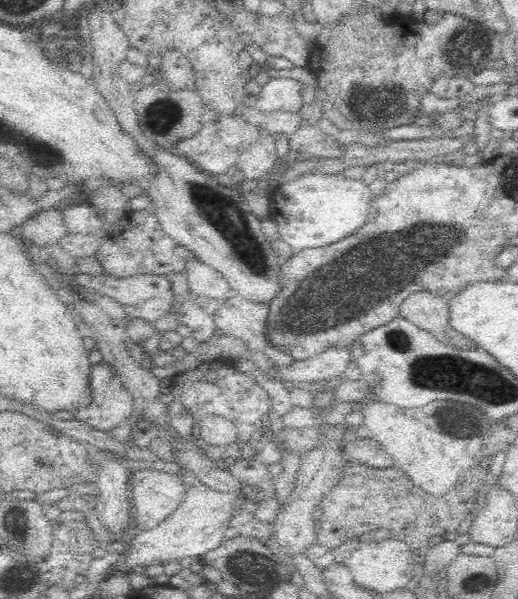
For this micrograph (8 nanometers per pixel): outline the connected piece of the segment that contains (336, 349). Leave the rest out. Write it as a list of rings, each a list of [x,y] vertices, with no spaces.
[[[329,344],[325,350],[317,352],[313,356],[293,361],[289,366],[278,367],[277,375],[281,379],[298,382],[313,382],[313,380],[325,380],[325,378],[340,378],[352,361],[351,349],[346,344]]]

